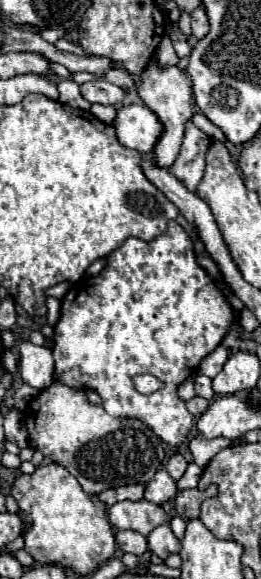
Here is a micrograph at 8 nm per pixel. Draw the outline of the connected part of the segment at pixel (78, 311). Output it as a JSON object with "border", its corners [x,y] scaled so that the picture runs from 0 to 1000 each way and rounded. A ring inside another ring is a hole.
{"border":[[[659,380],[644,397],[575,418],[490,411],[414,442],[414,456],[383,473],[307,480],[253,504],[238,515],[230,553],[207,563],[207,656],[299,674],[375,677],[391,701],[421,718],[521,722],[628,763],[682,770],[743,736],[743,722],[682,687],[674,670],[751,642],[766,622],[843,594],[904,549],[912,539],[866,522],[789,466],[759,459],[720,404],[674,380]],[[529,646],[590,646],[628,660],[628,670],[575,684],[536,680],[506,660]]]}

